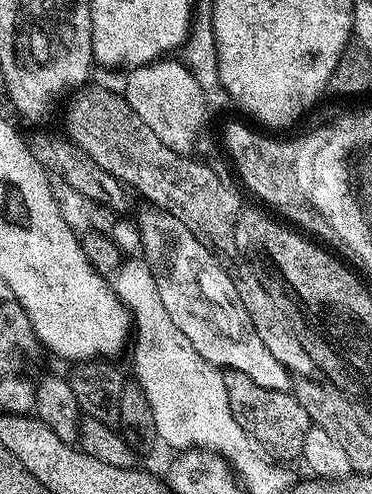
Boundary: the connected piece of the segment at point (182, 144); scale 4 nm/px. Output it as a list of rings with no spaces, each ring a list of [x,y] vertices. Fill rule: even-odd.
[[[160,58],[130,69],[126,76],[125,95],[129,106],[141,114],[141,122],[145,122],[145,126],[149,126],[149,130],[153,130],[153,134],[157,134],[157,138],[174,152],[190,153],[203,128],[207,104],[203,101],[205,91],[189,69],[178,59]]]

